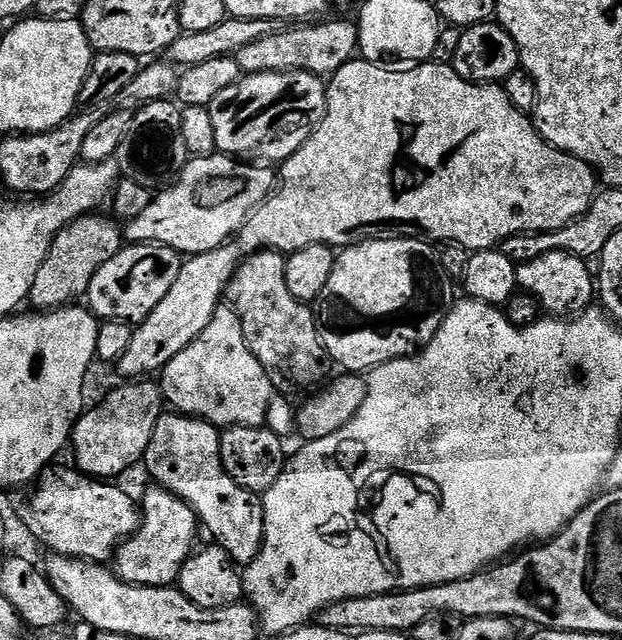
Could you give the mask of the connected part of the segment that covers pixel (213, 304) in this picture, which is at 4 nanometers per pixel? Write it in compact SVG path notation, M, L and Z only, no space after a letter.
M361 59L349 61L344 63L344 67L340 67L329 78L326 87L326 114L324 119L314 128L313 135L302 144L300 151L293 153L287 161L281 162L280 184L277 188L247 217L241 229L226 244L207 253L195 253L189 259L183 260L180 275L176 279L176 283L172 283L172 291L168 291L168 295L164 295L164 299L160 299L160 303L156 303L156 308L153 309L152 315L148 315L148 319L137 322L132 335L132 344L128 347L128 351L124 351L121 359L116 362L116 369L123 373L123 378L142 379L147 375L157 374L169 361L176 359L176 355L180 355L180 351L184 351L184 347L188 347L188 343L196 340L200 331L204 331L204 327L208 327L208 323L212 323L212 315L220 308L220 302L226 292L226 284L230 282L230 277L238 270L238 266L246 258L251 257L253 253L259 253L261 249L277 249L279 253L289 255L300 251L300 247L308 247L312 243L331 247L345 247L365 238L367 236L366 229L382 231L385 230L382 229L385 225L403 225L406 228L403 230L406 231L419 229L419 231L414 231L433 239L435 242L462 245L471 251L492 249L501 246L504 239L515 237L517 233L550 233L554 229L564 228L567 223L578 217L583 217L590 209L599 185L599 178L588 163L584 163L578 157L573 157L570 153L562 153L556 146L548 144L536 132L533 120L515 107L512 99L508 99L505 88L501 84L466 81L450 63L418 63L413 67L394 68Z

